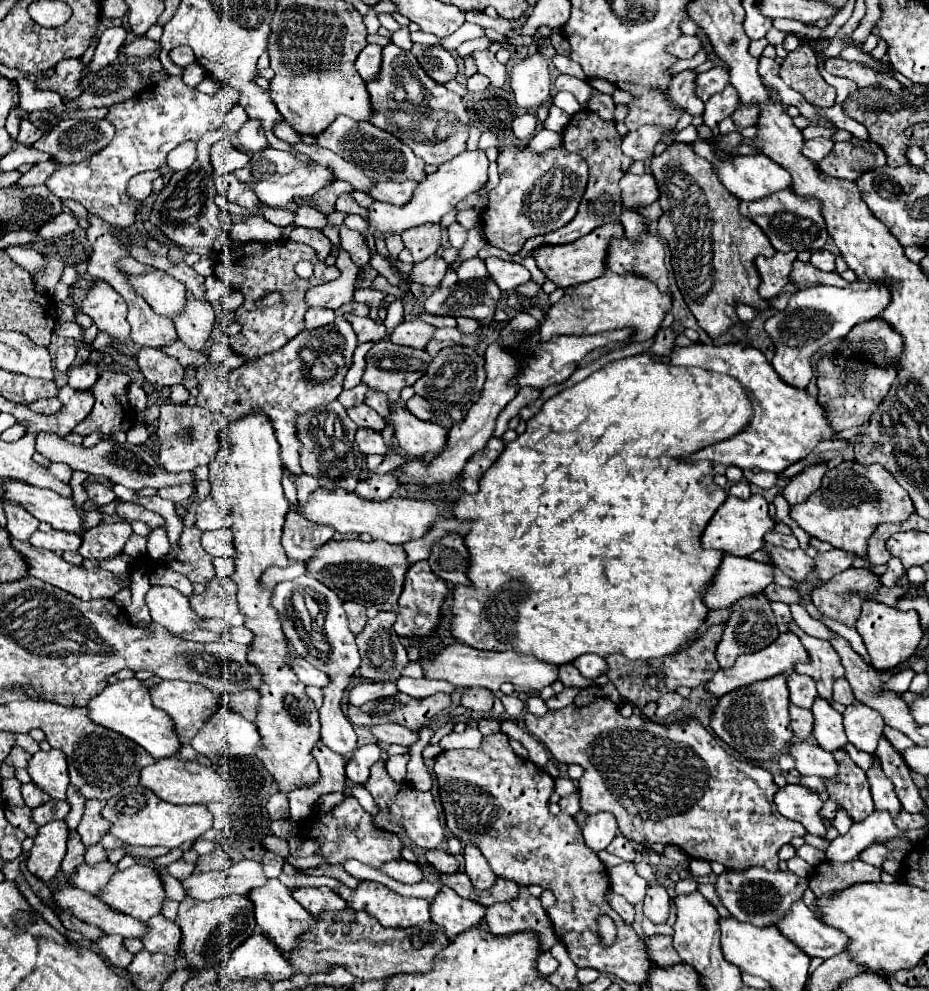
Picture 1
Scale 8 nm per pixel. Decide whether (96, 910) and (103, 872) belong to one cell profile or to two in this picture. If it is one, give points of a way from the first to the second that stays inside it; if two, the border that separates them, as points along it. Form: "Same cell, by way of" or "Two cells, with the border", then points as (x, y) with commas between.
Two cells, with the border (70, 883), (73, 886), (80, 888), (81, 890), (85, 890), (86, 893), (99, 895)

